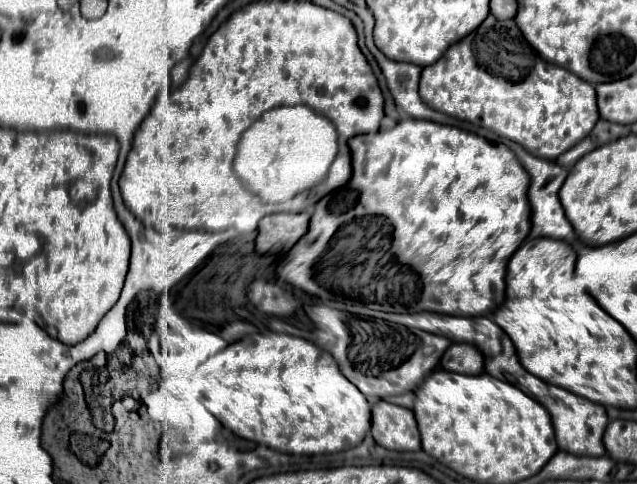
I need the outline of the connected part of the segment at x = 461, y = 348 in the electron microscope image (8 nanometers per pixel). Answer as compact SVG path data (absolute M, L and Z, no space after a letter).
M451 344L441 358L441 366L459 374L479 374L485 368L483 354L471 344Z

